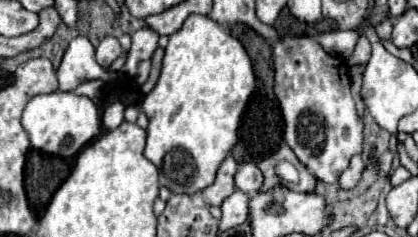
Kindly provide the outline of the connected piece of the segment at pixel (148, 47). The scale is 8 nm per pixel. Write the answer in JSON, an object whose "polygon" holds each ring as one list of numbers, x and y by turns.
{"polygon":[[143,26,139,28,133,36,133,46,131,46,131,52,129,52,129,62,125,64,123,72,133,72,133,58,135,60,147,60,153,56,155,48,157,48,157,40,159,40,159,34,155,30,151,30,149,26]]}

